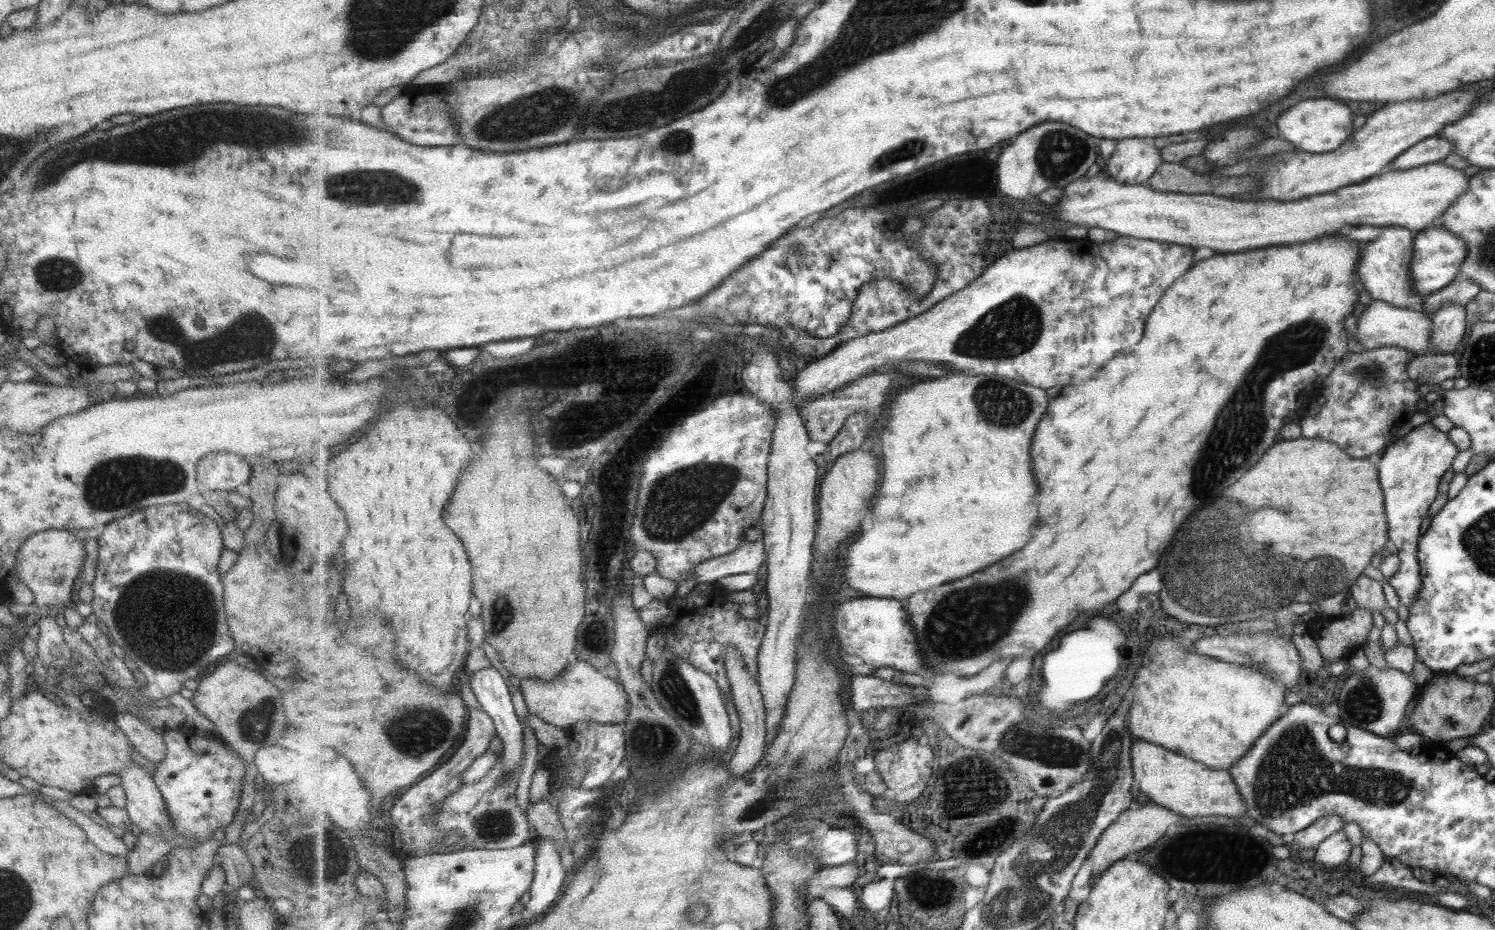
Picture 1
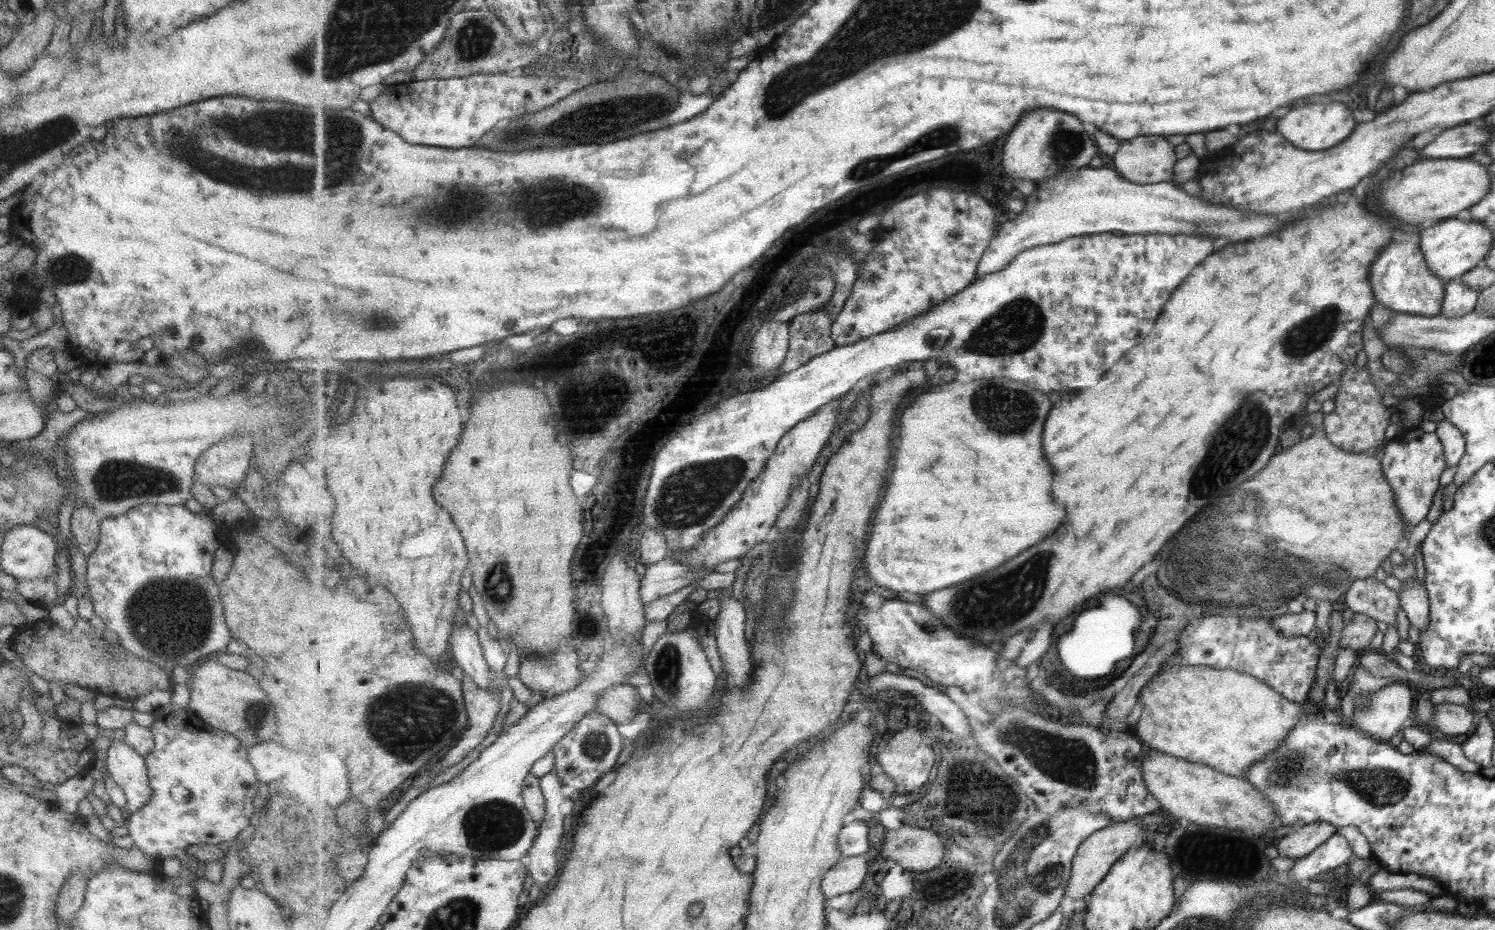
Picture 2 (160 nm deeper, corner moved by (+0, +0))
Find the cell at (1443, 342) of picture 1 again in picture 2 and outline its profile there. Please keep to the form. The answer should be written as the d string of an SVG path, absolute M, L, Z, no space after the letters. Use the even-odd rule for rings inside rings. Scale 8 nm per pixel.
M1461 278L1449 279L1445 285L1445 296L1439 315L1447 318L1459 318L1473 311L1478 291L1464 284Z

